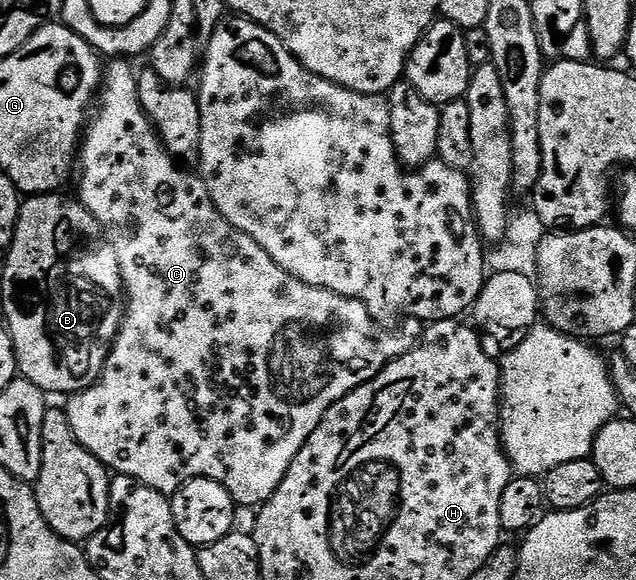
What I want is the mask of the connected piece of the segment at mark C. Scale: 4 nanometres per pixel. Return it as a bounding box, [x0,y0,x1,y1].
[66,62,422,508]

